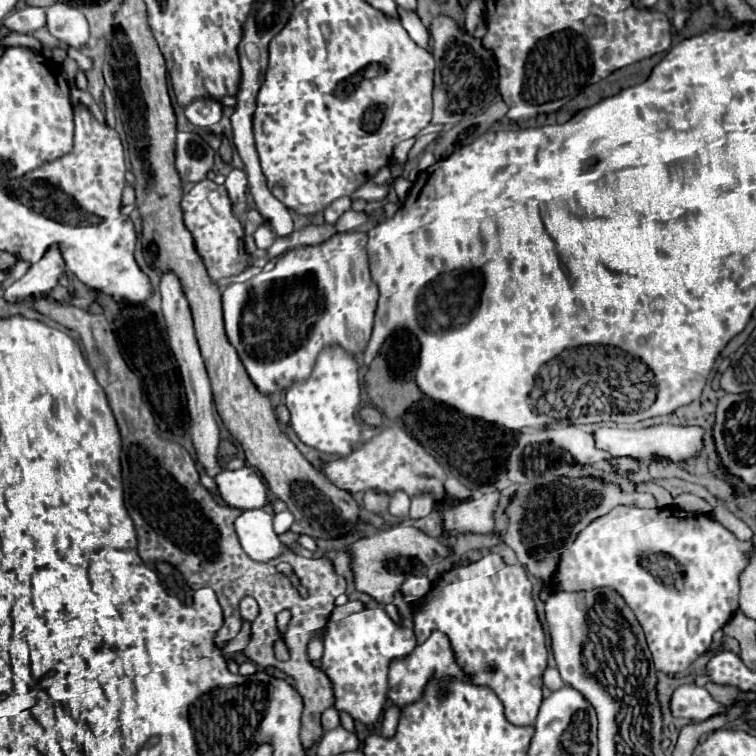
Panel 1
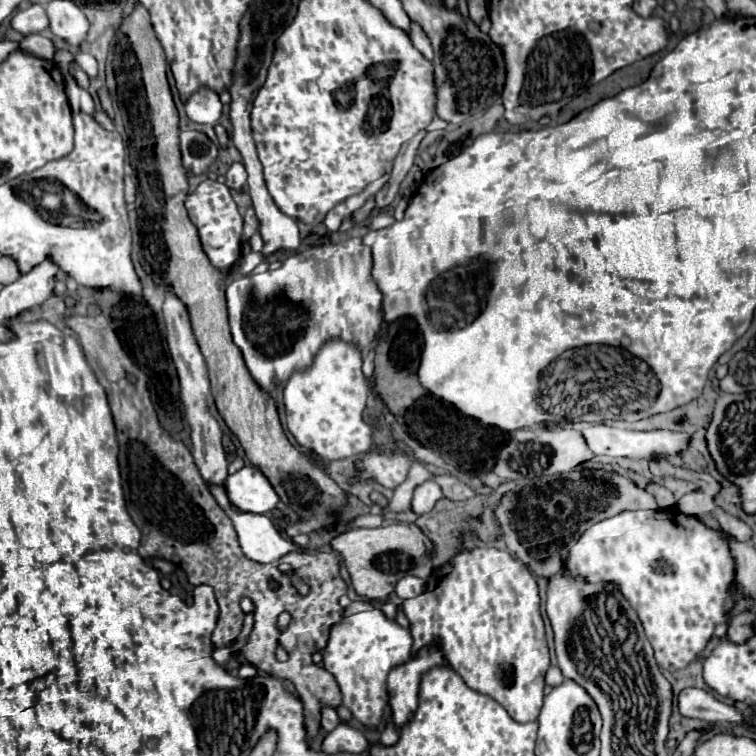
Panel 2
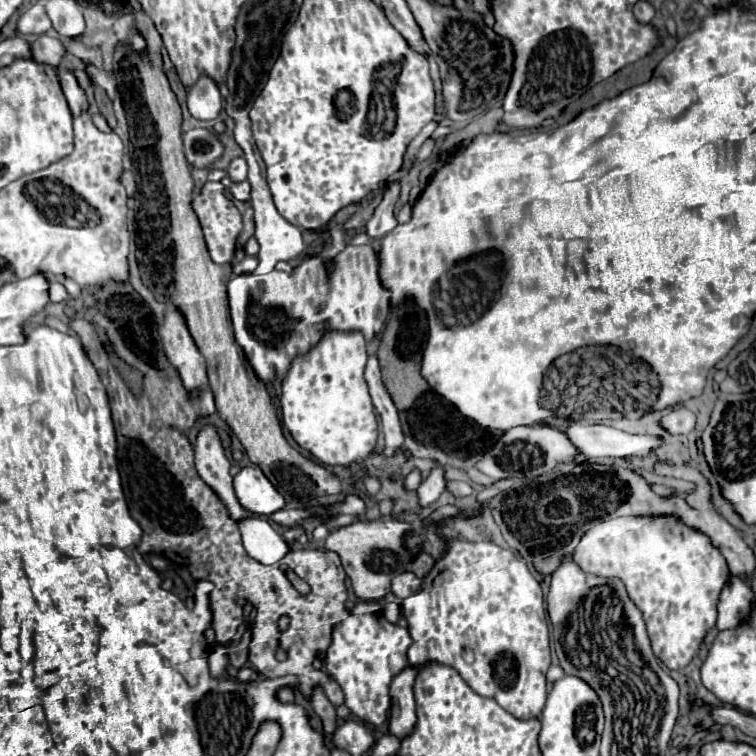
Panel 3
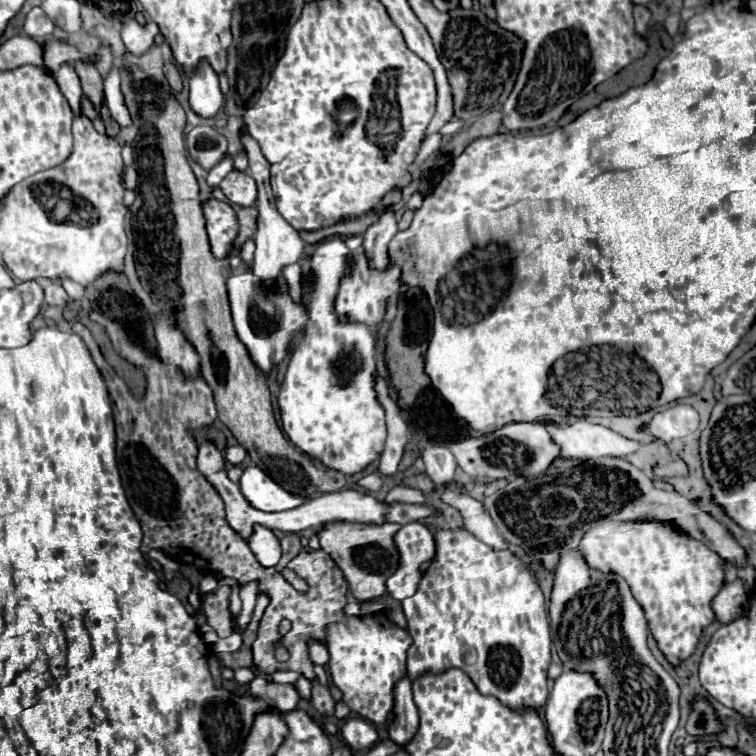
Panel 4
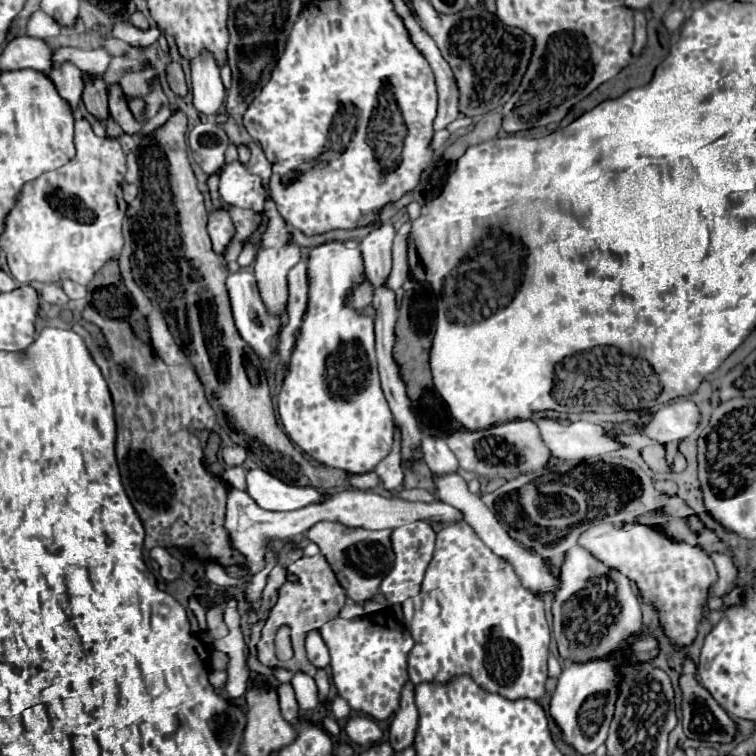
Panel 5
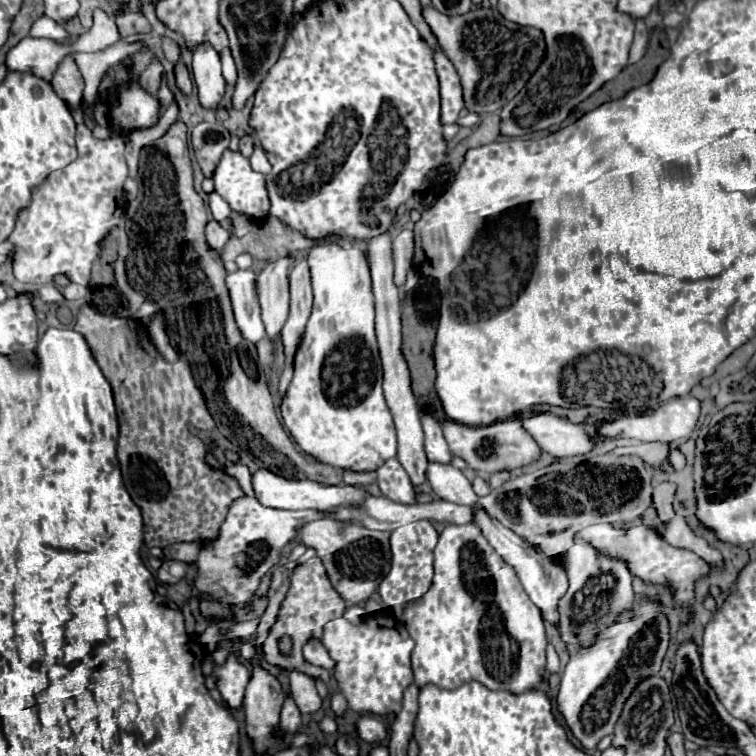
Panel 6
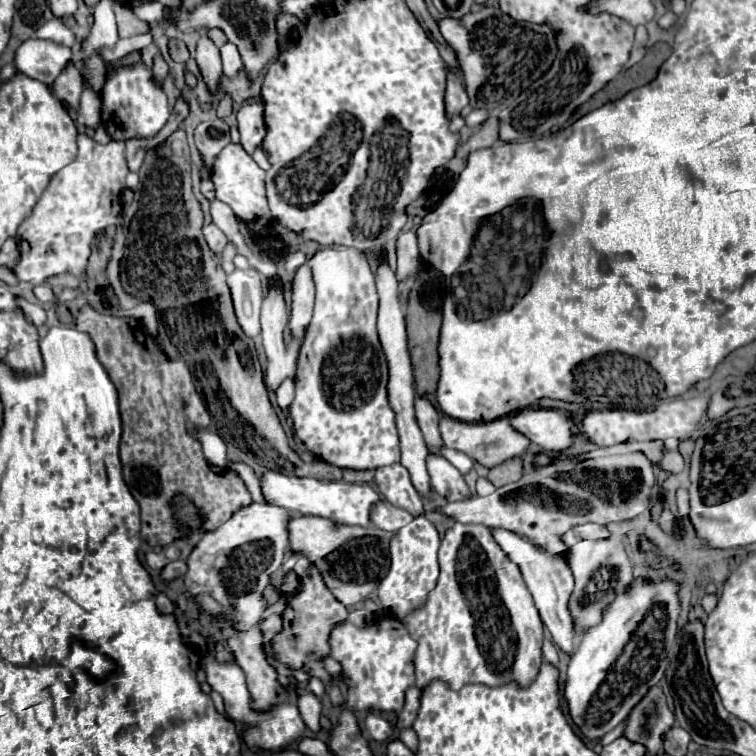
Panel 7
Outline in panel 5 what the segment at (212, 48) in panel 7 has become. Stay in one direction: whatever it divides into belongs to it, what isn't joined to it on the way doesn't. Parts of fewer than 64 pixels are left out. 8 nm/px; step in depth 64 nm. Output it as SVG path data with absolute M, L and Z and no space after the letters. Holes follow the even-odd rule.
M210 52L192 58L192 96L194 108L202 114L216 114L224 102L226 90L220 78L220 66Z

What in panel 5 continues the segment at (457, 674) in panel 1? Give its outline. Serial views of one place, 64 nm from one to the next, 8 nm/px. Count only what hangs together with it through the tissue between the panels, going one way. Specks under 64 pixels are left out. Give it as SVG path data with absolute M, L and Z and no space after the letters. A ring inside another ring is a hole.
M408 682L402 688L400 710L396 712L390 724L390 744L394 752L402 752L412 744L416 728L418 728L418 708L414 702L414 684Z

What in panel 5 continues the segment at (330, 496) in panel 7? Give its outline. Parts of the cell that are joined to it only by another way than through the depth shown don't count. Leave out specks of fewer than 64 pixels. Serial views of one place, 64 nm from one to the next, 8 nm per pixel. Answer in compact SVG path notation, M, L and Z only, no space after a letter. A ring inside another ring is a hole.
M254 468L248 472L248 494L264 510L298 510L308 504L320 504L330 498L312 486L292 486L276 480L270 472Z

